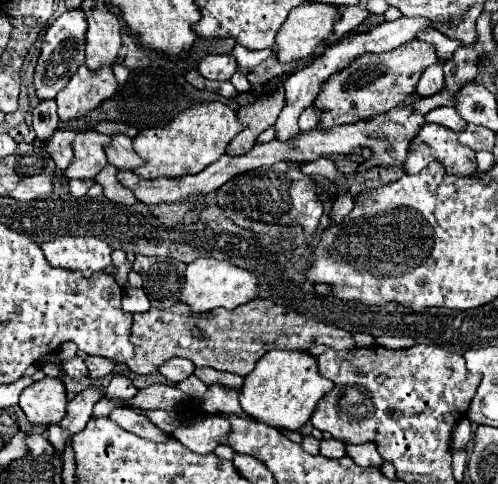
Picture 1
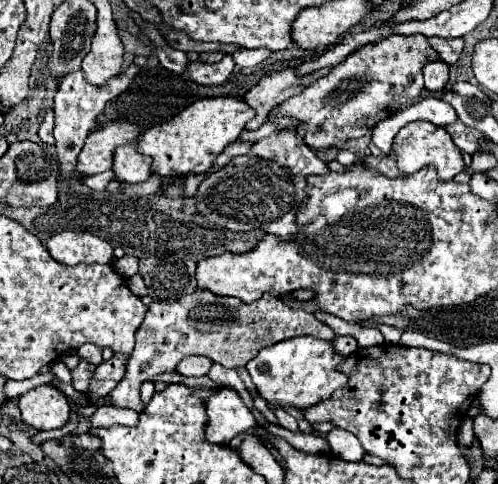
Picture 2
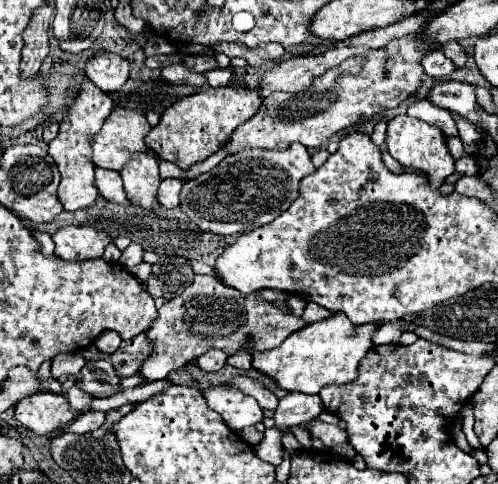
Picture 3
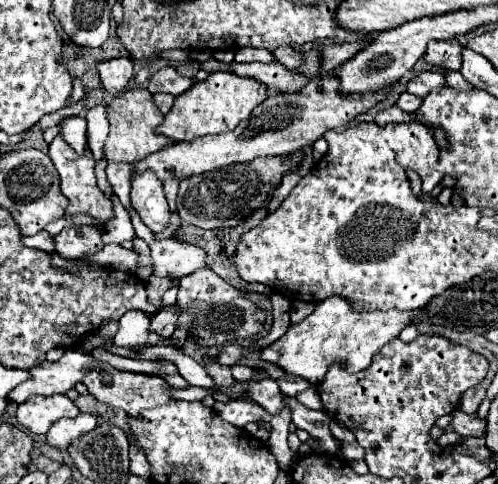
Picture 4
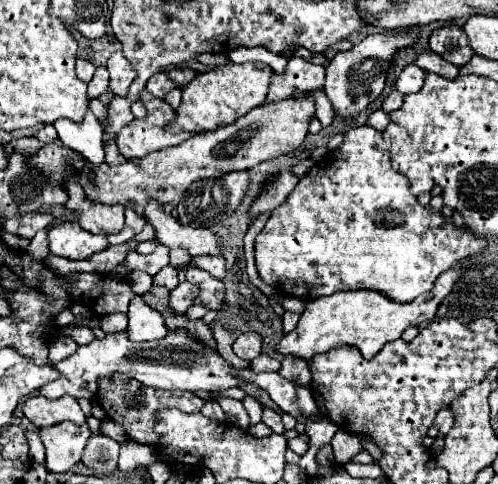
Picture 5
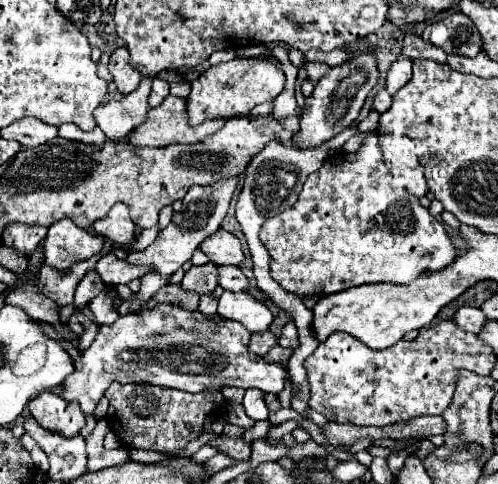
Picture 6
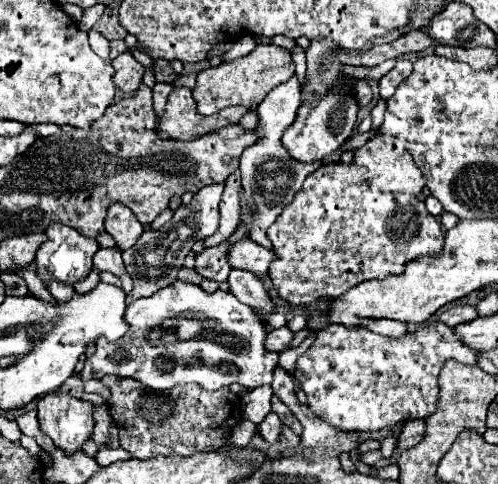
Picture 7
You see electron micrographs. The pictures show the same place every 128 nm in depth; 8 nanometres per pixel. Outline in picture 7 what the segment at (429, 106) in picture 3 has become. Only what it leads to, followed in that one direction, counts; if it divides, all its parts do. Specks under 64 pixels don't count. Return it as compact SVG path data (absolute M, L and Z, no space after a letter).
M354 80L354 88L356 88L356 100L360 106L368 106L374 98L372 94L372 88L368 86L366 80Z

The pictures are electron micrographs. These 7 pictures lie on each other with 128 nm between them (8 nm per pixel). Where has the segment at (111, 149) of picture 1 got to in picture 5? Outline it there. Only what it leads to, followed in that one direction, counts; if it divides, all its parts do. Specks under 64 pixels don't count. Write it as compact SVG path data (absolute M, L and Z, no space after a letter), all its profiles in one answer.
M148 200L148 204L144 204L144 218L148 224L152 224L160 244L168 248L182 248L190 256L222 252L216 234L212 234L208 228L180 224L172 214L166 214L162 204L156 200Z

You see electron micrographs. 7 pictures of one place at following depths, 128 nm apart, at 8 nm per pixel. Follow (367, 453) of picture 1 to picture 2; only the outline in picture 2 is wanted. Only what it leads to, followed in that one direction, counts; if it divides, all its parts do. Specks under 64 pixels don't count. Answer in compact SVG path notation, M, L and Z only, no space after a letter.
M334 428L326 434L330 446L332 446L332 452L336 456L342 456L342 460L348 460L348 462L360 462L366 454L366 450L362 448L362 444L356 440L356 436L352 436L350 432L346 430L340 430L340 428Z

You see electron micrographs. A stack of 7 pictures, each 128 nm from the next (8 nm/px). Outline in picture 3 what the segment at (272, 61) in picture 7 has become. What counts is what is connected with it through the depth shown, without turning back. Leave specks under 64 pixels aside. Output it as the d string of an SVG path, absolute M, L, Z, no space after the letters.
M204 86L200 92L186 96L176 106L168 108L168 112L162 114L160 122L146 134L144 142L162 160L176 164L180 170L188 170L214 154L220 146L224 146L230 140L232 132L258 112L260 104L260 94L250 88Z

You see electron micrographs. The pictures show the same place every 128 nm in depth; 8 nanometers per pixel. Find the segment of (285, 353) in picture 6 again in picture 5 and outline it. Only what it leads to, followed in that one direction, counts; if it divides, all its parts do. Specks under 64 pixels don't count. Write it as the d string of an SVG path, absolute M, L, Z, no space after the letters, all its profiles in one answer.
M260 354L256 360L250 362L250 370L256 372L256 374L258 372L278 372L280 370L280 362L270 358L270 356L266 356L266 354Z

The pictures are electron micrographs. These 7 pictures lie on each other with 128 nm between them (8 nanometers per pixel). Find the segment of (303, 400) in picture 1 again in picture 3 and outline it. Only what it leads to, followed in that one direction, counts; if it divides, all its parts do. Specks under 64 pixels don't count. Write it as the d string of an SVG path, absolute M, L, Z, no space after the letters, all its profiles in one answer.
M338 312L332 318L308 324L308 328L294 332L288 336L288 340L272 350L254 352L252 368L270 376L276 386L286 392L318 394L324 386L348 384L356 380L358 360L362 360L364 354L372 348L372 334L376 328L376 324L354 326L344 314Z

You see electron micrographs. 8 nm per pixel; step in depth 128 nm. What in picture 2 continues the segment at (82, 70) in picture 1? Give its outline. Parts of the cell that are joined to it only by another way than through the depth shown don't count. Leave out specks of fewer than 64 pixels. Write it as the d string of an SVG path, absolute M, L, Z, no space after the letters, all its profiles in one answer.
M130 66L126 72L110 78L106 84L102 86L94 86L90 84L86 78L84 78L84 72L78 70L78 72L72 72L68 76L62 78L60 86L58 86L58 92L54 96L54 138L56 138L56 152L58 152L58 158L60 158L60 164L62 164L62 176L68 178L68 180L82 180L84 176L80 176L76 172L76 158L82 150L82 144L86 140L86 136L90 134L92 126L96 124L96 116L102 114L104 106L116 98L118 94L122 94L126 88L128 88L128 82L134 78L134 74L139 72L139 68Z

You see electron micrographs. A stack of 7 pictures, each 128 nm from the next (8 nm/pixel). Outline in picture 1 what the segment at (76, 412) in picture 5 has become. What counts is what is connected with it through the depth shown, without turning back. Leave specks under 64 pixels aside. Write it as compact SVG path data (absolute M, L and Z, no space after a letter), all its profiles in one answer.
M42 378L20 394L20 408L32 424L58 424L64 418L66 388L60 378Z

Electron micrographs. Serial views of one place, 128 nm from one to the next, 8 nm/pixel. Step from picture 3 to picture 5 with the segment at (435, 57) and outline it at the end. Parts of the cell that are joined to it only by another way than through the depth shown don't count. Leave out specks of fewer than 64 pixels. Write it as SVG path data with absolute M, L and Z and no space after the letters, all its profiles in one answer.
M446 24L442 28L436 28L430 36L430 50L442 56L444 60L452 62L454 66L464 66L472 58L472 50L468 48L468 38L464 36L464 30L460 30L454 24Z

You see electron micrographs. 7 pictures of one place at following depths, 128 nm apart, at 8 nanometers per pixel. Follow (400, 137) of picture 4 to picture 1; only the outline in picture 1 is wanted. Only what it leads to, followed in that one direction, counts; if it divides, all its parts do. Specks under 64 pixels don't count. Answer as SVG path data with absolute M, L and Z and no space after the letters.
M426 124L420 136L412 140L406 174L418 174L428 162L440 162L448 174L472 176L476 172L476 154L468 146L462 146L458 134L440 124Z

